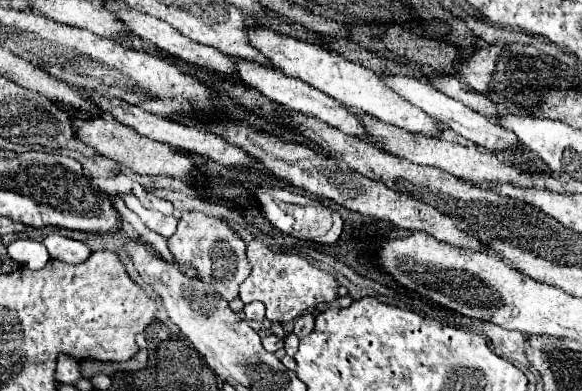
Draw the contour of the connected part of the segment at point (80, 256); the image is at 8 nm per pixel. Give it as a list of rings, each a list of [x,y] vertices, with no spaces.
[[[59,233],[45,235],[43,245],[47,247],[51,259],[59,259],[65,263],[83,263],[93,253],[93,249],[87,243],[63,237]]]

